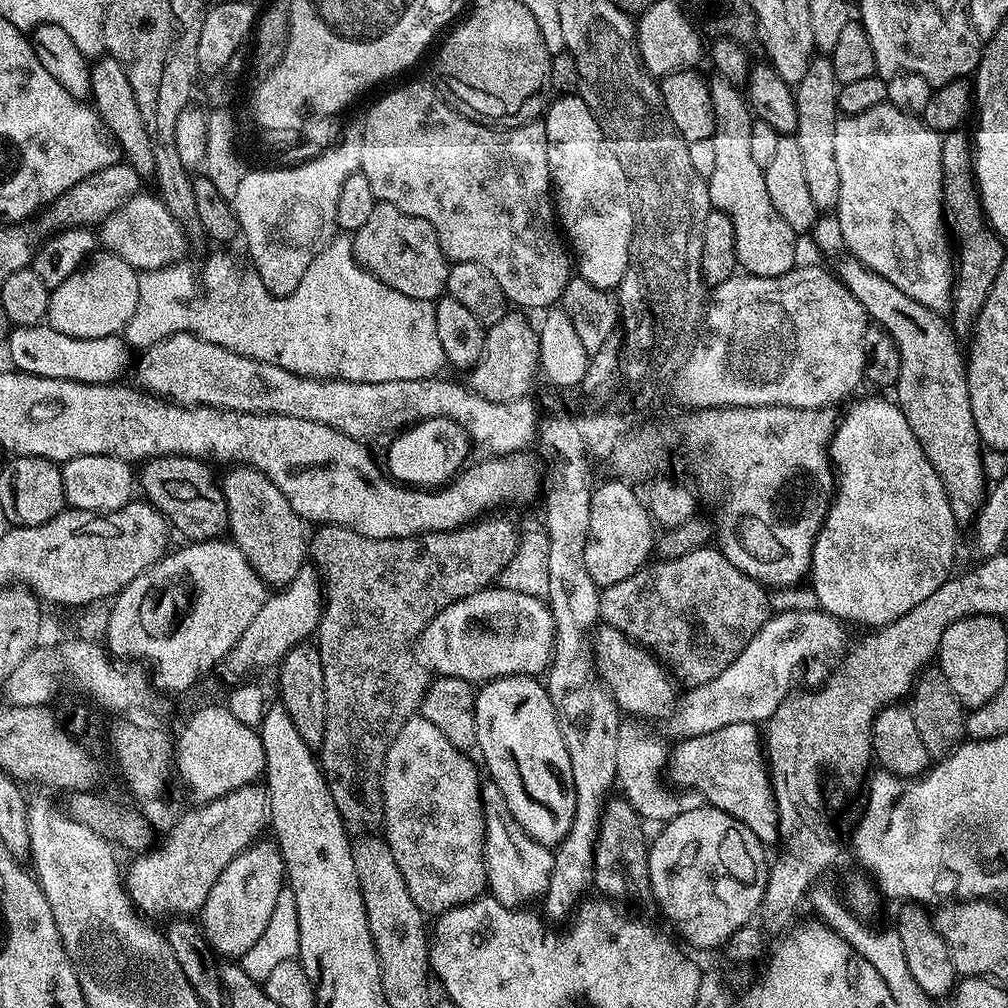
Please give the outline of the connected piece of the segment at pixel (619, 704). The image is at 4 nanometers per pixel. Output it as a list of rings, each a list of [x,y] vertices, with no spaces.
[[[600,626],[595,629],[594,655],[597,673],[611,690],[616,699],[616,707],[621,713],[633,712],[636,715],[633,717],[644,718],[640,716],[660,716],[671,704],[673,707],[678,691],[676,692],[671,678],[668,677],[669,669],[648,649],[632,643],[617,628]]]

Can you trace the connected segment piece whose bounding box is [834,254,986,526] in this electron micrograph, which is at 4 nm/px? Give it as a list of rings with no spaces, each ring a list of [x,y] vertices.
[[[848,254],[845,257],[840,265],[835,265],[836,275],[844,283],[846,290],[850,290],[850,294],[854,294],[854,298],[858,298],[858,302],[869,317],[880,327],[885,328],[896,340],[900,355],[900,369],[894,385],[894,393],[896,392],[894,402],[902,410],[906,422],[910,422],[910,430],[914,430],[926,458],[930,458],[930,462],[946,490],[950,510],[954,514],[957,525],[971,525],[981,504],[986,500],[986,495],[984,495],[986,471],[982,455],[982,441],[976,429],[968,397],[966,360],[962,355],[962,344],[960,348],[959,342],[956,341],[958,333],[941,313],[922,306],[922,302],[914,302],[914,298],[902,294],[902,290],[898,290],[898,286],[894,286],[894,282],[886,282],[886,278],[882,278],[882,274],[870,270],[855,256]]]

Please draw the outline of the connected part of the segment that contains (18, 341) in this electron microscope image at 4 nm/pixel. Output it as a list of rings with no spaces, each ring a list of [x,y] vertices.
[[[16,326],[6,337],[8,356],[12,359],[13,369],[29,372],[42,378],[66,378],[74,382],[87,384],[111,384],[119,381],[124,371],[129,371],[128,352],[130,348],[119,335],[106,338],[83,340],[70,334],[55,332],[52,327],[45,327],[44,344],[40,344],[40,336],[36,330],[24,326]]]

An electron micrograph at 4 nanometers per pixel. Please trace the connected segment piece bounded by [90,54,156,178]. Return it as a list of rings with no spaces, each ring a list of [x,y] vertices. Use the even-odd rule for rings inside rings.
[[[107,54],[91,61],[90,103],[110,130],[110,134],[114,134],[120,147],[120,155],[126,163],[141,178],[155,177],[154,145],[150,134],[146,134],[146,122],[142,118],[142,110],[138,110],[138,98],[134,94],[134,86],[130,86],[130,78],[126,78],[122,62]]]

